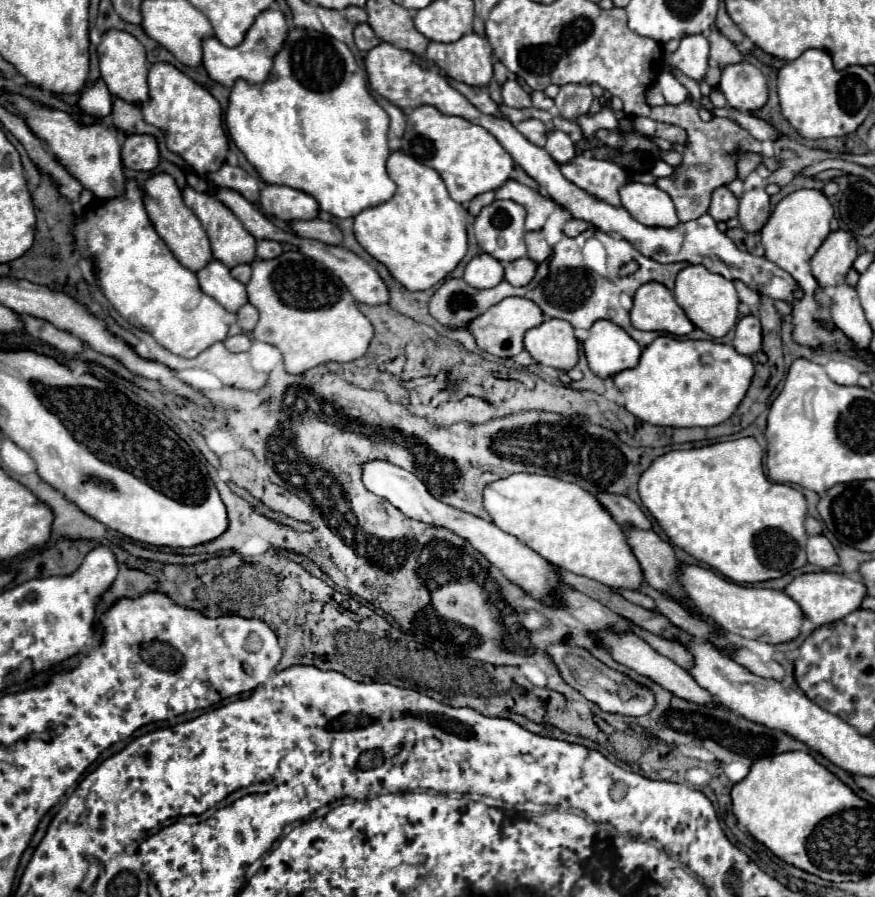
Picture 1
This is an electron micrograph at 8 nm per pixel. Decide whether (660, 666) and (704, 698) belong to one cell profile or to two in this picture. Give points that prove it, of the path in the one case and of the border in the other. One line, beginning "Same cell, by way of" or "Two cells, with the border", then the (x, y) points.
Same cell, by way of (681, 689)

